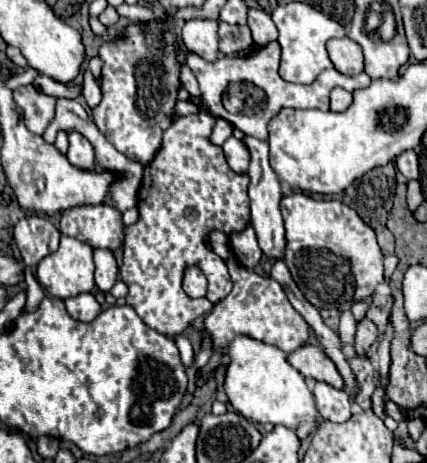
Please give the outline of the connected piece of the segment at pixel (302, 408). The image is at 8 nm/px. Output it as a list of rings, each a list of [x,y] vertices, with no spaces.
[[[237,336],[229,344],[231,362],[225,374],[225,392],[231,406],[251,422],[281,424],[293,428],[299,440],[307,440],[317,430],[317,408],[303,376],[287,362],[287,354],[275,346],[265,346],[253,338]]]

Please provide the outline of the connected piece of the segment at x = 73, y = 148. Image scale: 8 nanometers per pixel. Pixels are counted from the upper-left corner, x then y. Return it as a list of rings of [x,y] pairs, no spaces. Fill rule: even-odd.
[[[71,130],[67,136],[69,136],[69,152],[67,152],[69,162],[73,162],[75,166],[89,166],[89,170],[93,170],[95,154],[93,154],[91,142],[75,130]]]

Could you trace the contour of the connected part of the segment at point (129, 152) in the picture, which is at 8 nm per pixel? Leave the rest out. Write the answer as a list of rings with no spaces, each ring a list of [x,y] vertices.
[[[159,20],[145,22],[143,26],[129,24],[121,34],[99,46],[99,58],[103,62],[99,86],[103,98],[93,108],[93,122],[121,154],[143,166],[155,158],[163,132],[173,124],[177,92],[181,88],[177,48],[175,32]]]

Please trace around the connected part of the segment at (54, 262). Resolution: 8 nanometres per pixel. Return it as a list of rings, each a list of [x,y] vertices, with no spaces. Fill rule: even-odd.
[[[61,236],[59,250],[45,256],[37,264],[37,280],[47,290],[47,294],[65,300],[65,298],[71,298],[71,296],[83,294],[83,292],[91,292],[95,288],[93,270],[95,270],[95,266],[93,266],[93,248],[87,242],[81,242],[73,236]]]

